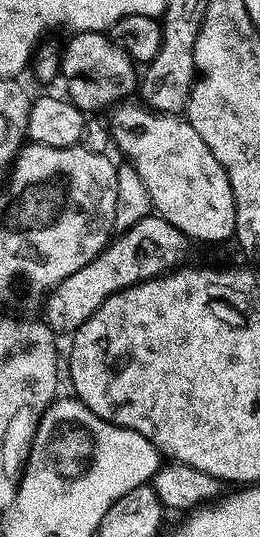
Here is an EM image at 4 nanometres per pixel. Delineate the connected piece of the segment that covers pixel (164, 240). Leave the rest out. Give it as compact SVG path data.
M150 216L133 229L116 237L98 258L51 292L46 299L47 325L58 337L72 337L113 295L150 279L162 277L180 267L189 247L190 240L171 223L167 223L160 216Z

